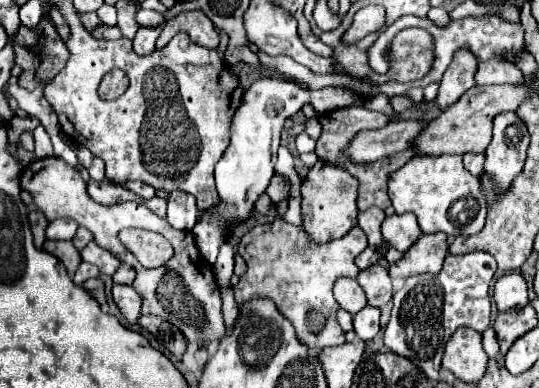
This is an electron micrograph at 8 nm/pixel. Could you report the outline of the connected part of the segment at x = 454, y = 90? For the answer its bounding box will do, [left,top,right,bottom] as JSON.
[435,48,477,110]

